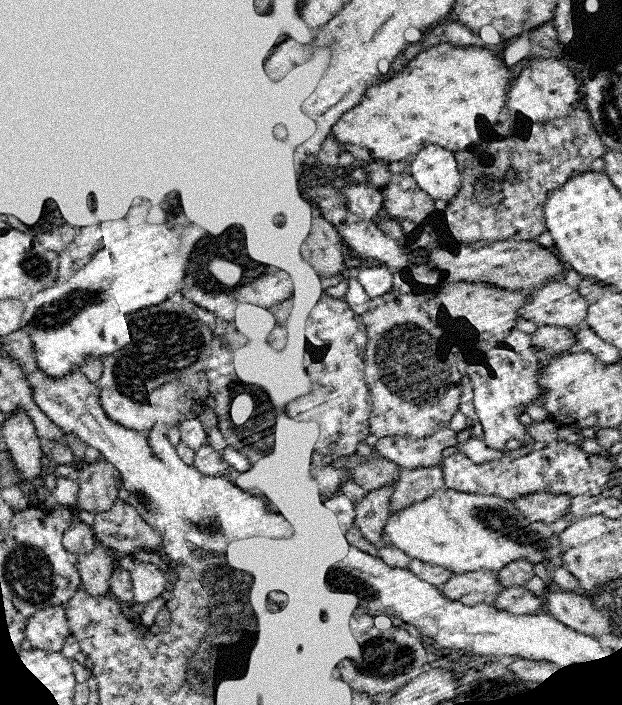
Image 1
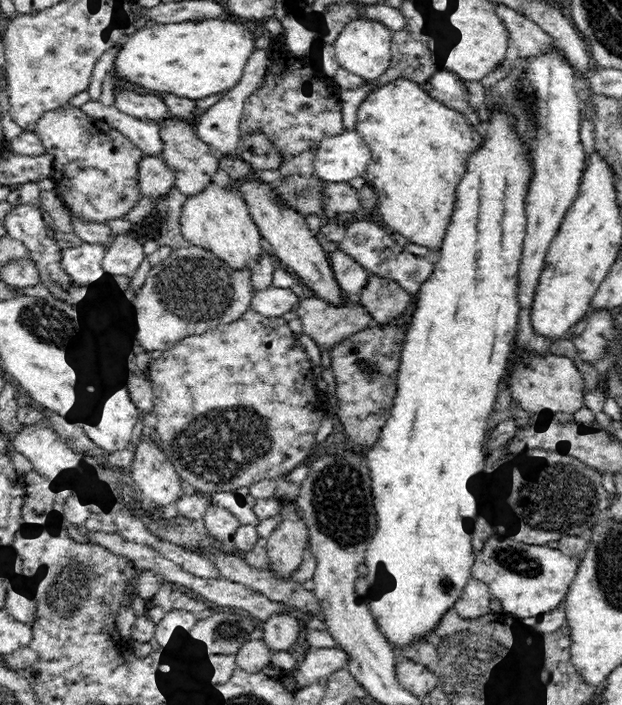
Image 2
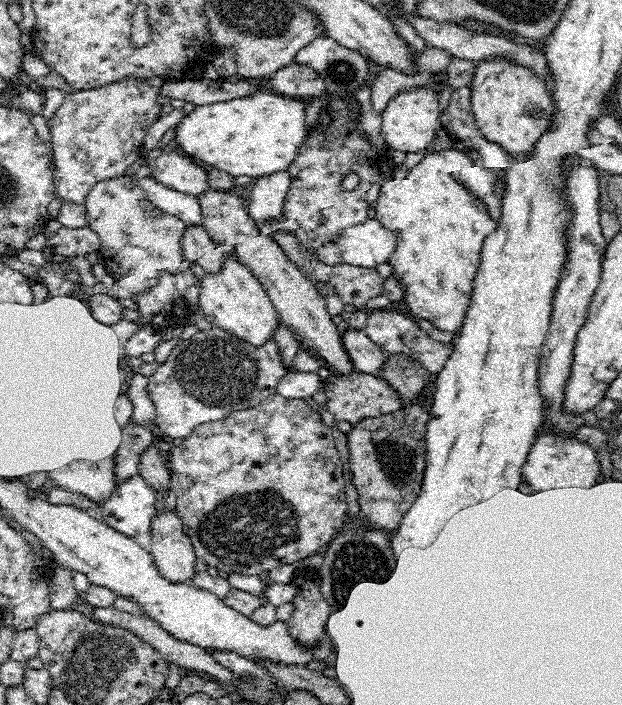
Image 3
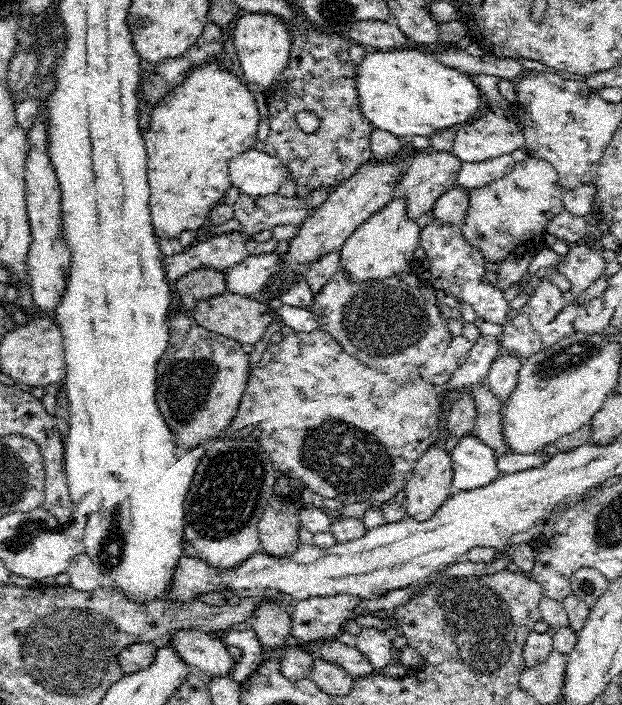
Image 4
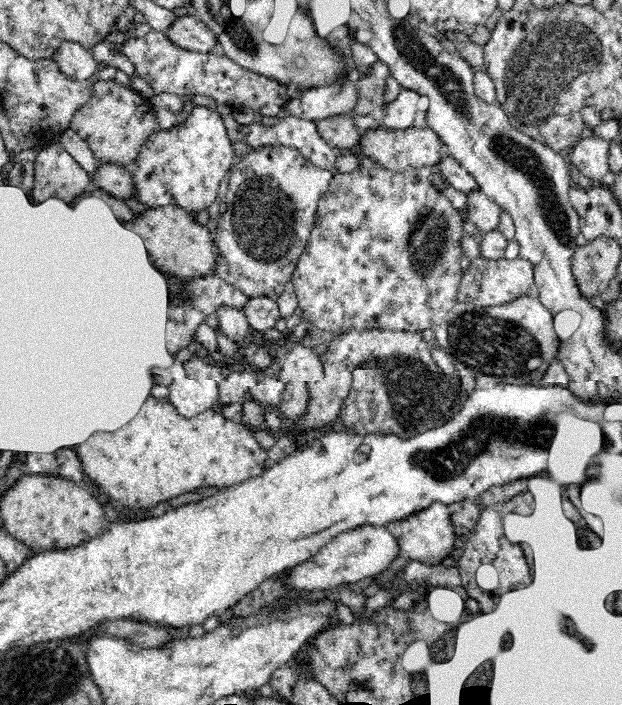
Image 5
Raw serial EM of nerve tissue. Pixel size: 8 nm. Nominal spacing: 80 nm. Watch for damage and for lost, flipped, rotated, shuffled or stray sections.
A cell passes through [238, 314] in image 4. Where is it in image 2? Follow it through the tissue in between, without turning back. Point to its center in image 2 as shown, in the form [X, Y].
[324, 323]

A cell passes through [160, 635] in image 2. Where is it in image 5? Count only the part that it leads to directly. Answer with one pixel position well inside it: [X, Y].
[590, 157]

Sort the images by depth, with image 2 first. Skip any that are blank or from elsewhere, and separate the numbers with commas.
2, 3, 4, 1, 5

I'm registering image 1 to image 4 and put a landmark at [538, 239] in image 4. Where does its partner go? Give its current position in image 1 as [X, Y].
[573, 427]

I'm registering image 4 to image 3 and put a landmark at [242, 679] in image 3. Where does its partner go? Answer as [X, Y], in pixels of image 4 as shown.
[332, 611]

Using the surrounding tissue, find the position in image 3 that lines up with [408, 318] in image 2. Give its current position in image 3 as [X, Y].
[430, 405]

